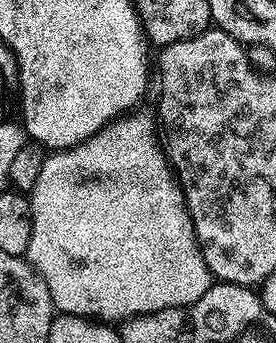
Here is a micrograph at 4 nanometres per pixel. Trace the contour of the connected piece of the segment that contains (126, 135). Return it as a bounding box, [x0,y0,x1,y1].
[24,111,216,323]

